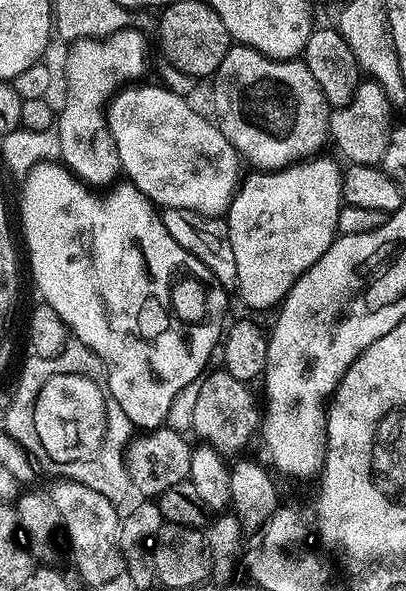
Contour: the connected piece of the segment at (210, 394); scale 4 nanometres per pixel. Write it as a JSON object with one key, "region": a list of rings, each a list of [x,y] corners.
{"region":[[[224,370],[211,371],[204,379],[200,394],[197,395],[196,406],[192,411],[192,432],[198,435],[199,441],[205,442],[209,447],[215,448],[217,452],[229,454],[238,452],[250,439],[255,439],[260,428],[260,404],[254,401],[254,396],[250,393],[251,385],[245,380],[237,380],[229,376]]]}

